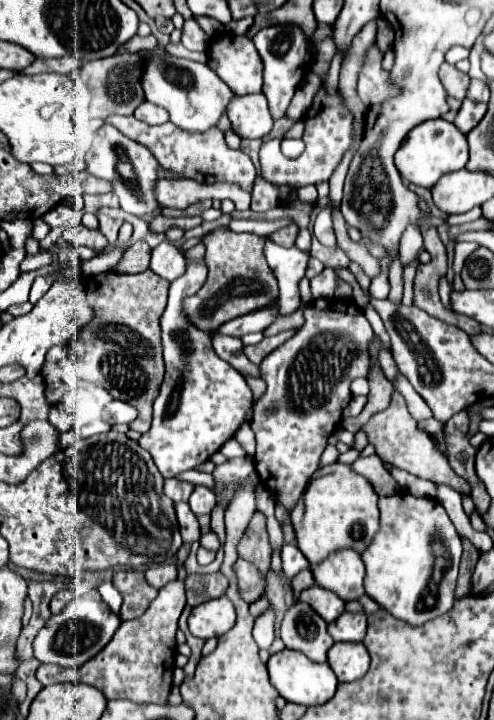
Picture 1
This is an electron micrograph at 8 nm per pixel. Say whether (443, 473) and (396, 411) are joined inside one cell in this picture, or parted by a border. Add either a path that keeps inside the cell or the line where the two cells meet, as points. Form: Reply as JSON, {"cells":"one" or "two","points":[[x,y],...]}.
{"cells":"one","points":[[410,445]]}

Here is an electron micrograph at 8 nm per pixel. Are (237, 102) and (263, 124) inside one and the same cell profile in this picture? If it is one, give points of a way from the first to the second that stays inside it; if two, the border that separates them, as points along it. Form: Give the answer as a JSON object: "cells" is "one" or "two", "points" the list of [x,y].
{"cells":"one","points":[[240,106]]}

